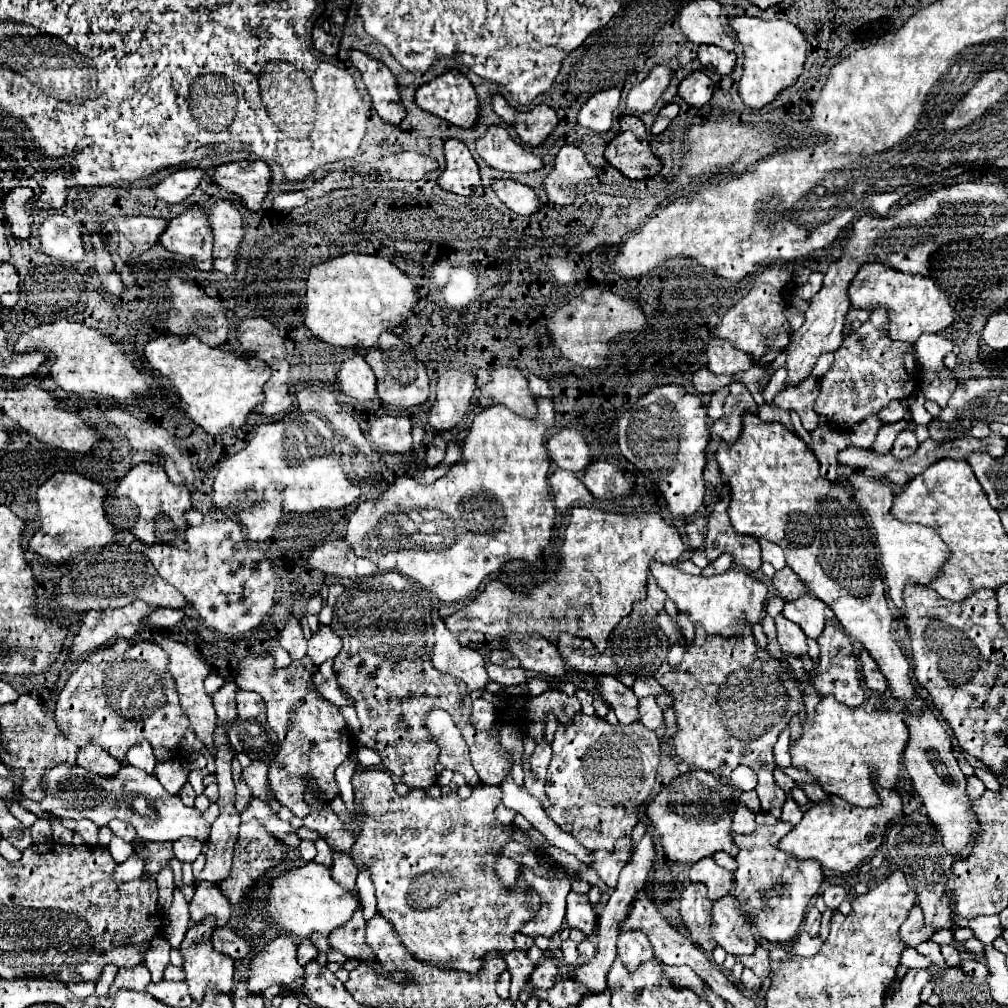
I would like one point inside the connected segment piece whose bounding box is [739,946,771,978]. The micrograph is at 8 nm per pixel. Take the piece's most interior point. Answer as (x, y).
(760, 962)

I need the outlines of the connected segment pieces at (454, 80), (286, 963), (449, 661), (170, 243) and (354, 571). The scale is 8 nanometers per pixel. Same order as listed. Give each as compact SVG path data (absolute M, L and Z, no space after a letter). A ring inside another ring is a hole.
M449 70L429 84L417 88L415 100L423 110L447 120L449 124L461 128L477 126L479 100L467 76L463 76L459 70Z
M277 936L251 960L247 984L251 992L259 994L271 984L291 986L303 976L305 968L297 962L295 940L289 936Z
M433 618L435 622L435 650L433 650L433 666L439 672L449 672L461 678L469 690L485 690L491 678L485 670L485 658L481 652L473 648L459 646L457 638L445 628L441 618Z
M193 206L169 222L161 234L161 246L193 260L201 270L213 270L213 234L207 210Z
M345 540L325 542L323 546L315 548L309 558L309 564L315 570L321 570L325 574L335 574L341 578L373 576L377 572L377 566L371 560L357 558L353 550L349 550L349 544Z

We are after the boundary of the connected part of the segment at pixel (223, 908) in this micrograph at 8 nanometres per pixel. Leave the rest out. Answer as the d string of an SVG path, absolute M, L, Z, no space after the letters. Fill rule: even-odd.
M201 882L195 886L195 896L189 904L189 914L195 924L201 924L205 918L215 916L217 926L227 926L231 920L231 904L215 884Z

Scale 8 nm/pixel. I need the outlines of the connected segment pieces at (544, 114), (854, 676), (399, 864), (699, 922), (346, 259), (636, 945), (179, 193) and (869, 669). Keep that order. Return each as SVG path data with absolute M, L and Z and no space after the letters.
M493 96L493 110L513 126L515 134L529 146L541 146L555 130L559 118L553 108L545 104L537 104L529 112L517 112L513 106L505 102L503 96Z
M825 630L819 638L819 648L821 648L821 658L819 664L813 666L809 678L815 690L821 694L833 694L839 702L847 706L859 706L865 700L865 692L861 688L861 674L857 672L857 658L853 656L853 644L849 636L843 630Z
M375 768L355 772L353 786L357 808L355 822L351 822L351 814L339 796L331 802L331 808L351 830L361 826L361 834L351 848L351 856L359 868L367 866L371 870L371 878L377 890L377 908L393 924L409 954L429 964L449 966L475 974L483 966L483 958L489 952L515 950L515 934L525 922L529 922L529 918L537 916L541 898L529 892L529 886L525 886L521 878L511 888L507 888L495 874L497 856L501 856L503 846L513 840L513 824L505 826L497 822L493 814L501 804L501 788L481 784L467 800L459 800L457 792L431 798L417 788L400 796L395 791L389 772Z
M701 884L687 886L681 898L681 916L695 944L699 944L707 952L713 952L713 948L717 946L711 938L711 906L713 902L707 898L705 886Z
M345 254L311 268L305 324L319 340L343 348L375 348L383 332L393 332L415 310L419 298L411 280L375 254Z
M629 930L621 932L619 946L617 946L621 962L629 970L637 970L637 966L649 958L653 958L653 946L649 938L641 930Z
M199 168L177 170L175 174L167 176L159 186L153 186L153 192L157 194L157 198L169 204L179 204L197 190L201 180L203 180L203 170Z
M861 650L859 652L859 660L861 660L861 674L863 674L863 680L865 680L865 686L873 692L879 692L879 694L885 694L887 692L887 682L885 678L881 676L875 660L869 656L867 650Z

